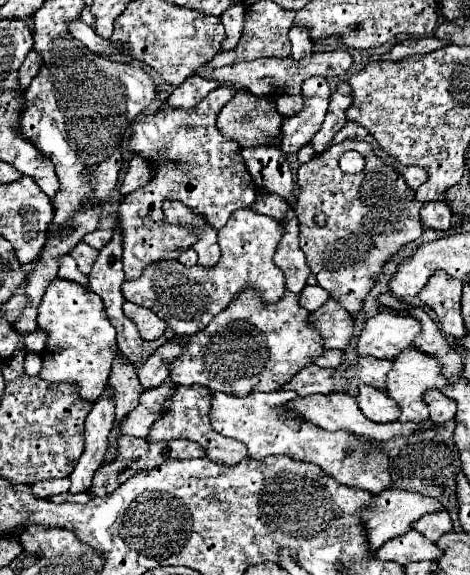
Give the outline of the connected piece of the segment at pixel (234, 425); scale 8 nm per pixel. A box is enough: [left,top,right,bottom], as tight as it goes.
[211,391,391,495]

